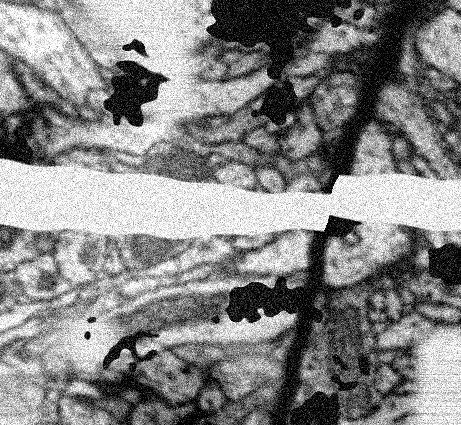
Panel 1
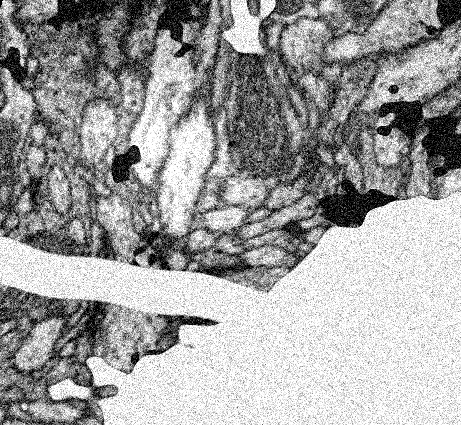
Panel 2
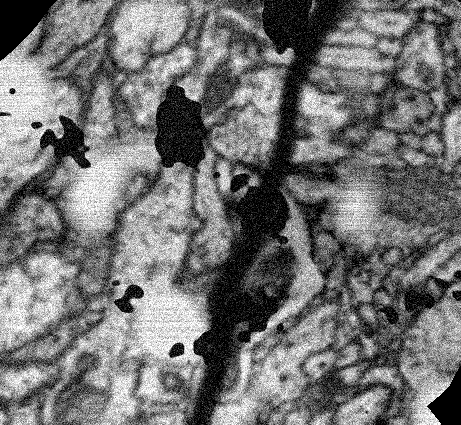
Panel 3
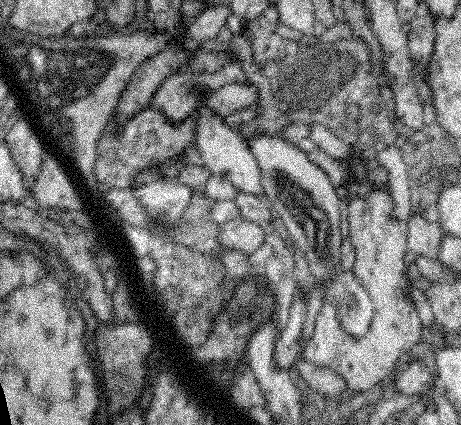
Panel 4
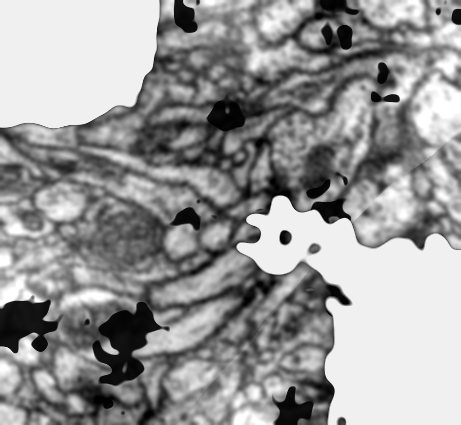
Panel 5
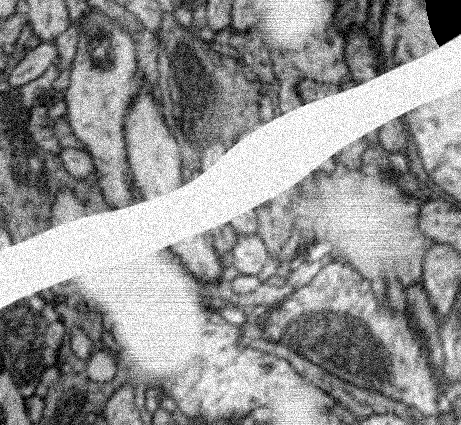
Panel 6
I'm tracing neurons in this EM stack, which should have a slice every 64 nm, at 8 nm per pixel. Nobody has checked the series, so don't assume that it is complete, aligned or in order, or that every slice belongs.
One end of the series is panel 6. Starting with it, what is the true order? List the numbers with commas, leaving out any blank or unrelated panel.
6, 2, 5, 1, 3, 4

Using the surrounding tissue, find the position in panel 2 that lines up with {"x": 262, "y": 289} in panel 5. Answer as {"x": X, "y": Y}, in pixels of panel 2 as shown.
{"x": 140, "y": 236}

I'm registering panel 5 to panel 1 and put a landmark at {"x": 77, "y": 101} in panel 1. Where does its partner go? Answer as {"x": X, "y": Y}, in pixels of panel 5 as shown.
{"x": 61, "y": 143}

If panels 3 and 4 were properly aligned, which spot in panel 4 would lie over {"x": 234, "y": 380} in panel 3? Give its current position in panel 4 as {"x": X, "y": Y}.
{"x": 359, "y": 301}

